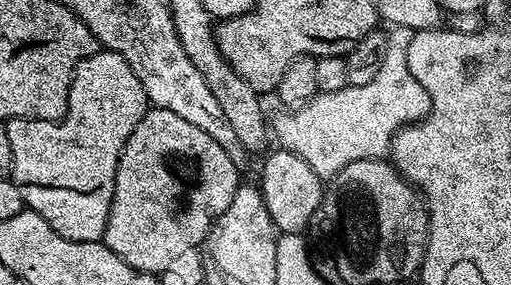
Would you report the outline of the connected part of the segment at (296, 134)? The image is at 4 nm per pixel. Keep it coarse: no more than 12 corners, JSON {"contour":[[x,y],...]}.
{"contour":[[388,37],[375,79],[285,111],[280,148],[323,179],[390,152],[429,93]]}

